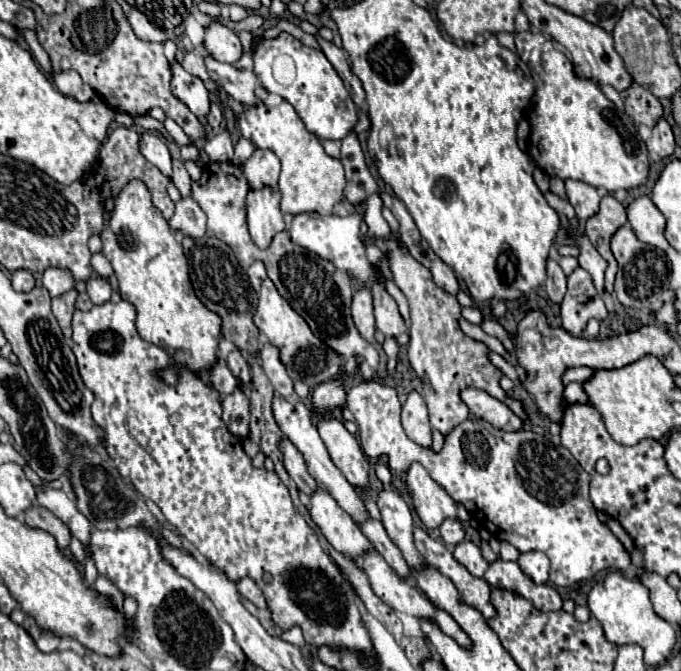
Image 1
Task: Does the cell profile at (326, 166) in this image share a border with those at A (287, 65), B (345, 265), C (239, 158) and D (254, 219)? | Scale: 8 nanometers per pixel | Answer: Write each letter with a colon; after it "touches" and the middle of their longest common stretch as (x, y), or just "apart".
A: touches (301, 120)
B: touches (314, 211)
C: touches (249, 141)
D: touches (280, 201)

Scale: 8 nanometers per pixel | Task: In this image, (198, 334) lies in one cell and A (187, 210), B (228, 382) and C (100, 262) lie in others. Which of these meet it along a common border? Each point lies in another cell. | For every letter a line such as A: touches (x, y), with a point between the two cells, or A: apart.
A: touches (172, 231)
B: touches (210, 366)
C: touches (109, 263)

